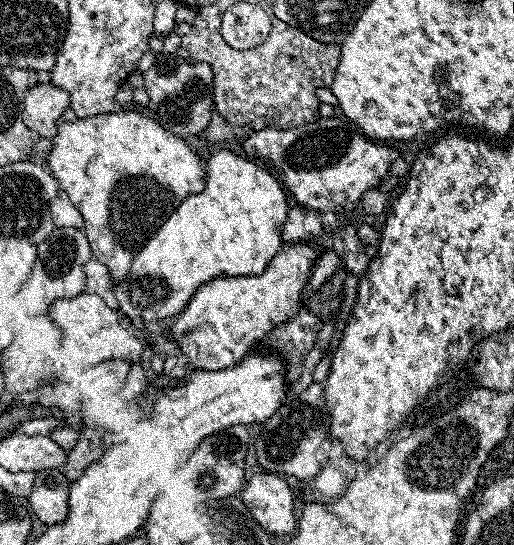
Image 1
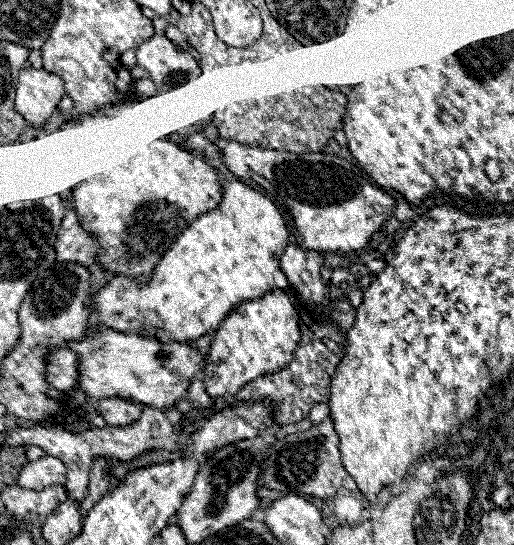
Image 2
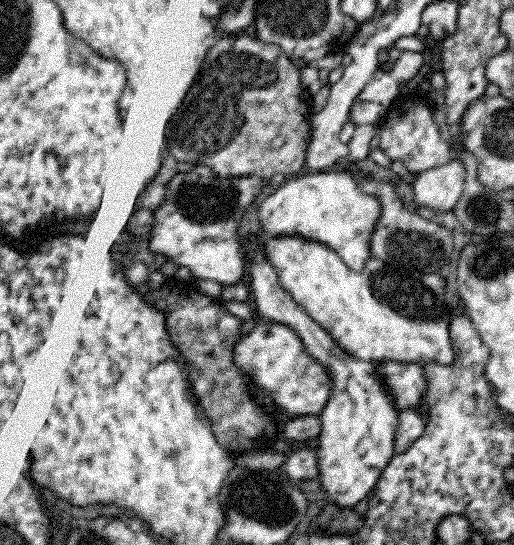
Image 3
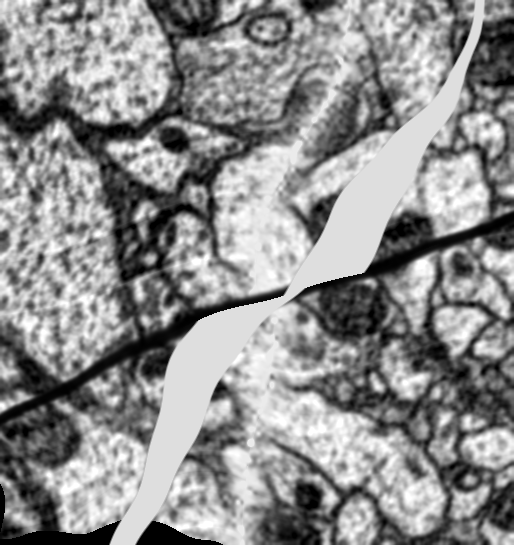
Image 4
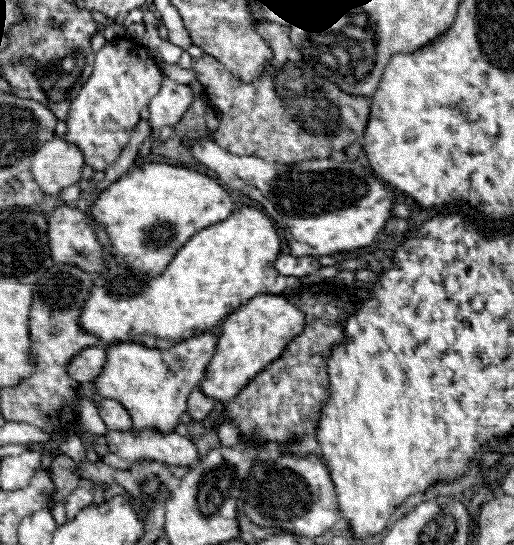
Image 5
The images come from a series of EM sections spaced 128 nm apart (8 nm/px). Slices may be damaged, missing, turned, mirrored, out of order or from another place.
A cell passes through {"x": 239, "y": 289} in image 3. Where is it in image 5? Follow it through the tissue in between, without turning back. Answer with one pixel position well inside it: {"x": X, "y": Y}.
{"x": 296, "y": 267}

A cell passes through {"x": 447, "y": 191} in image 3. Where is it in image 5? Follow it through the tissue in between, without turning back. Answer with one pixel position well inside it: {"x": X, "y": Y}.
{"x": 57, "y": 167}

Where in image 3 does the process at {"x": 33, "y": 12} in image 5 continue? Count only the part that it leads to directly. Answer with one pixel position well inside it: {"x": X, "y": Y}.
{"x": 478, "y": 38}

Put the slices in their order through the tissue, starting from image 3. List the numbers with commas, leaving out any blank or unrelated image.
3, 5, 2, 1, 4

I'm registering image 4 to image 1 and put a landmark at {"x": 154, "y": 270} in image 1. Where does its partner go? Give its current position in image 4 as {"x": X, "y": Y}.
{"x": 359, "y": 291}

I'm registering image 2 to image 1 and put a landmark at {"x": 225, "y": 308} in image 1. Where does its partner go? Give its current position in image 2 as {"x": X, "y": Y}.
{"x": 243, "y": 331}

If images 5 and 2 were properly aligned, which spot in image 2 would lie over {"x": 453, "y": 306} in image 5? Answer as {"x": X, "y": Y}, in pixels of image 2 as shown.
{"x": 439, "y": 293}

